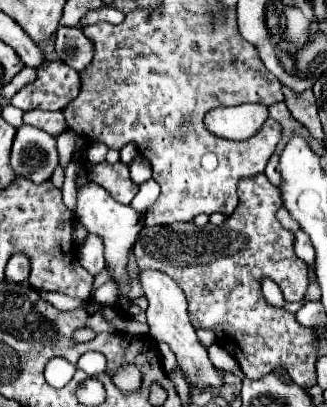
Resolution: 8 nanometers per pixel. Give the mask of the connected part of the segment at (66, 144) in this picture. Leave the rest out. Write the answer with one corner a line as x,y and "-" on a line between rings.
70,128
56,138
60,158
59,164
63,169
71,161
78,138
79,135

